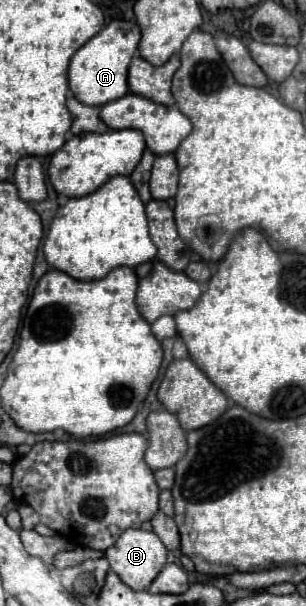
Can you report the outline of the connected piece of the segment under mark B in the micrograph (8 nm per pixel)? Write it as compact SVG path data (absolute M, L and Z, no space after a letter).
M130 528L116 540L114 546L110 546L104 552L104 556L110 562L110 570L116 572L126 586L130 586L132 590L146 590L154 582L154 578L160 574L160 570L164 568L168 560L168 550L154 532Z

